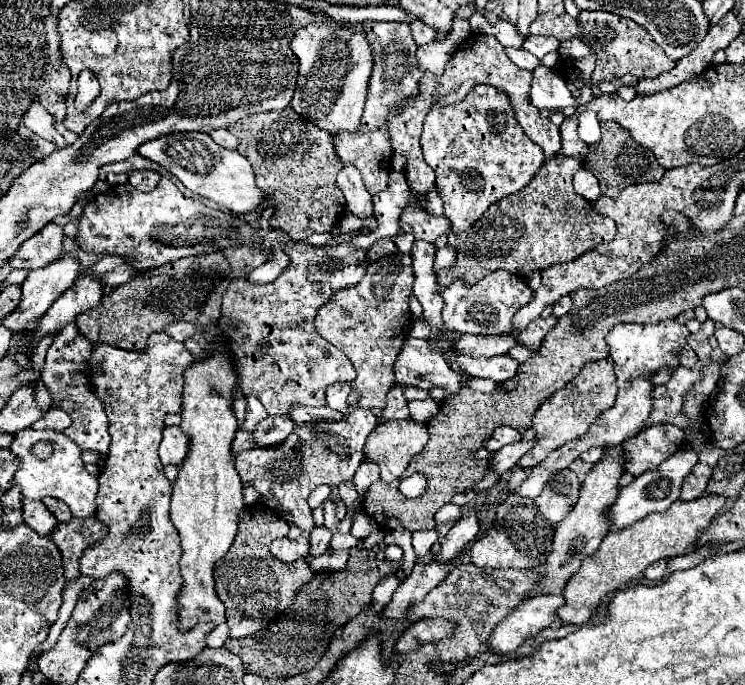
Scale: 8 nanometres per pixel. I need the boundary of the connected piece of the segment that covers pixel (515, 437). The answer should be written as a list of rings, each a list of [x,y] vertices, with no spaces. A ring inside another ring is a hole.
[[[499,426],[493,430],[493,436],[485,442],[485,448],[491,450],[491,452],[497,452],[499,448],[507,446],[507,444],[513,444],[513,442],[519,442],[521,440],[521,434],[511,428],[511,426]]]

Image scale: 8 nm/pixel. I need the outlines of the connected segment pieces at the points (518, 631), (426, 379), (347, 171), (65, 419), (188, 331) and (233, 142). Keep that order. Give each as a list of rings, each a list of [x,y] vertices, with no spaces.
[[[541,594],[531,600],[525,600],[521,606],[517,606],[497,628],[493,630],[489,638],[491,650],[499,654],[507,654],[517,650],[527,638],[539,634],[545,628],[551,628],[559,622],[557,608],[563,606],[563,596],[555,594]]]
[[[407,338],[395,362],[395,382],[429,390],[441,386],[449,394],[461,390],[463,376],[453,372],[439,352],[433,352],[425,340]]]
[[[345,166],[337,174],[337,184],[347,200],[347,208],[359,218],[369,218],[373,212],[373,202],[371,202],[369,192],[363,186],[363,180],[361,180],[361,174],[357,172],[357,168]]]
[[[49,408],[35,424],[33,424],[33,428],[35,430],[57,430],[57,432],[61,432],[61,430],[65,430],[65,428],[69,428],[69,422],[71,422],[71,418],[65,414],[65,412],[61,412],[61,408]]]
[[[177,322],[177,324],[169,324],[165,328],[165,332],[177,342],[185,342],[187,338],[191,338],[195,334],[195,326],[189,322]]]
[[[211,130],[209,132],[209,136],[219,144],[219,146],[225,146],[225,148],[237,148],[237,138],[231,134],[231,132],[227,132],[227,130]]]

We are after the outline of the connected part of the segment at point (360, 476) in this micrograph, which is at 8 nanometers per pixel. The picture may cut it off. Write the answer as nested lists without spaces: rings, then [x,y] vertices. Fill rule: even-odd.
[[[363,462],[363,464],[359,466],[355,478],[353,478],[353,484],[355,484],[357,492],[359,492],[359,500],[365,498],[369,486],[371,486],[373,482],[377,482],[377,480],[379,480],[379,468],[377,468],[377,464],[373,464],[373,462]]]

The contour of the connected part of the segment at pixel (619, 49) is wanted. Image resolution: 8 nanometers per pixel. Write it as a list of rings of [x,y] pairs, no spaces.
[[[581,10],[579,18],[573,20],[569,14],[555,16],[555,14],[539,14],[531,24],[531,34],[547,34],[555,36],[559,40],[559,34],[567,34],[563,40],[569,40],[571,34],[581,34],[581,40],[589,44],[591,52],[597,56],[597,68],[593,70],[593,84],[601,80],[613,80],[623,74],[635,74],[639,78],[655,78],[663,72],[669,72],[675,68],[675,60],[669,60],[669,56],[661,56],[661,48],[653,42],[649,32],[635,24],[629,18],[621,18],[611,12],[587,12]]]

